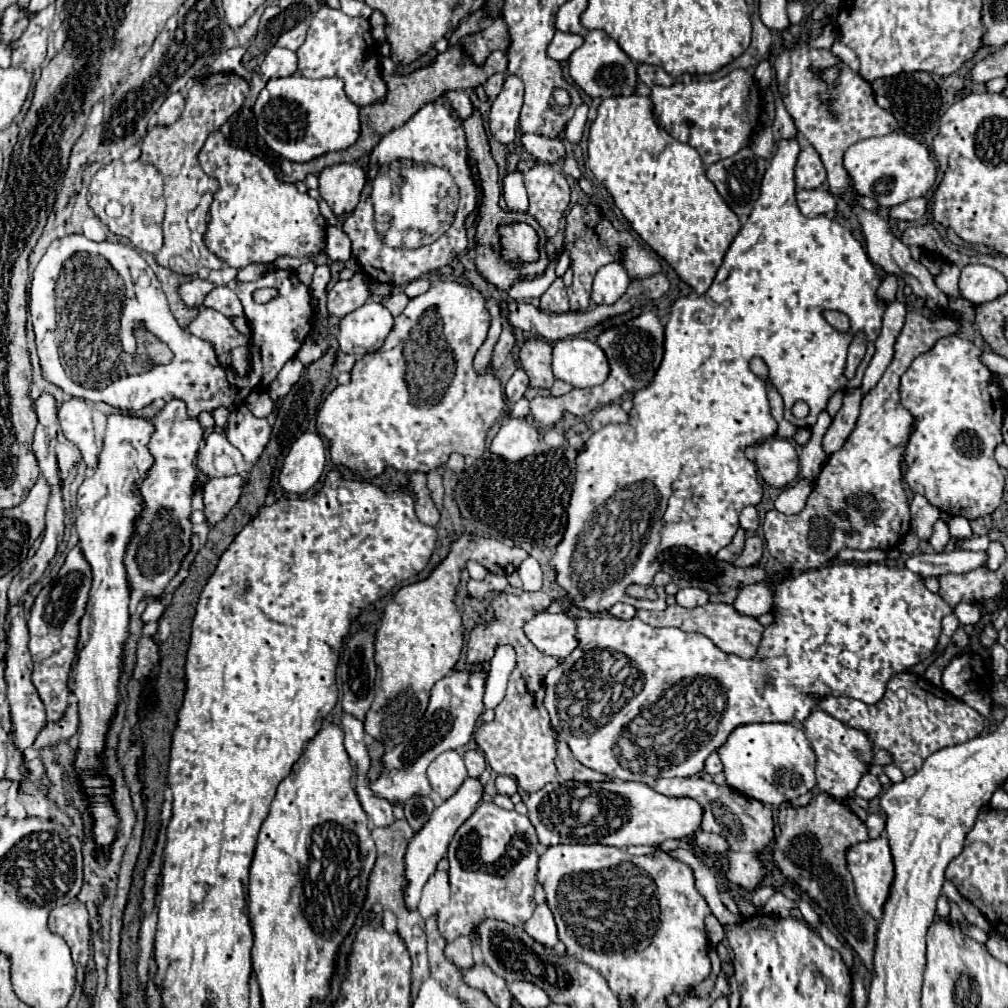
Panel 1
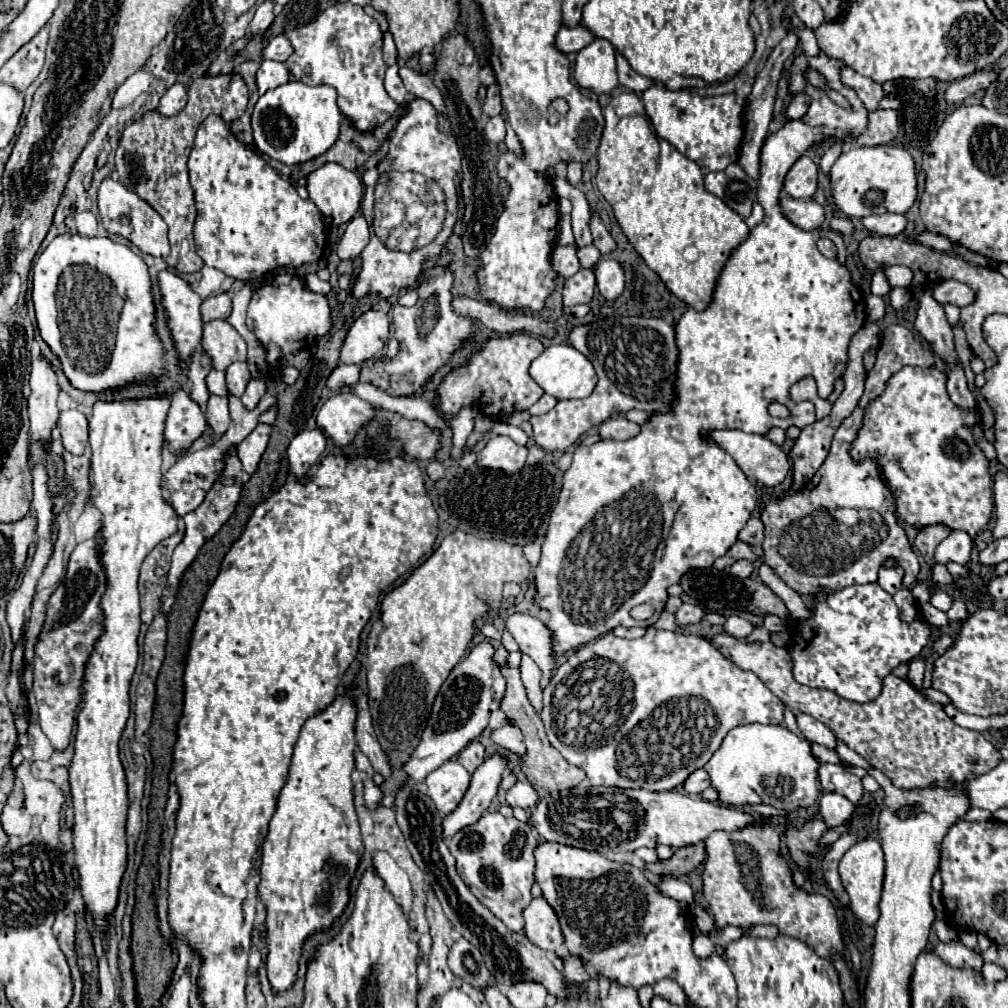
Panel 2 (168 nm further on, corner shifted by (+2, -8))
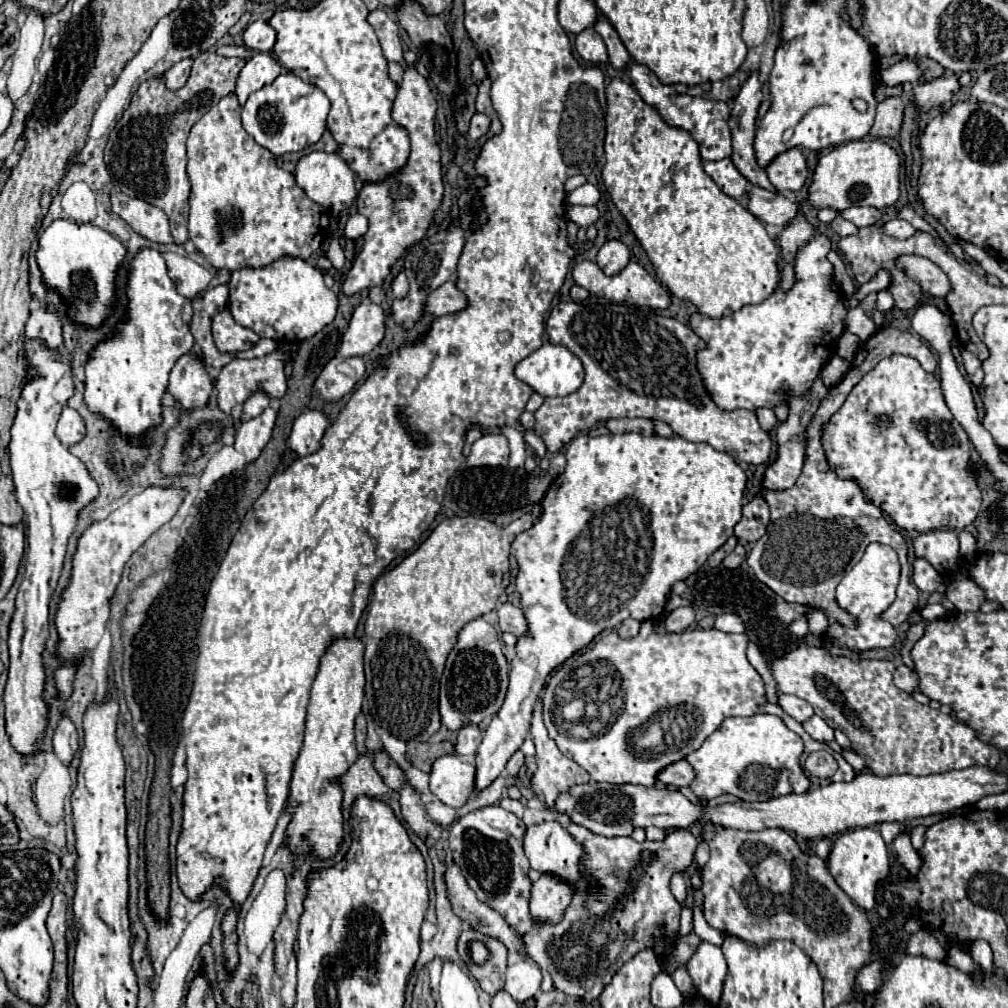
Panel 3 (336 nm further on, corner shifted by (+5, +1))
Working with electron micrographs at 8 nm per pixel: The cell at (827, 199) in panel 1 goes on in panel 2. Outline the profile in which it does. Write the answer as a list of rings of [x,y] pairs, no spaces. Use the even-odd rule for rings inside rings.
[[[780,196],[782,214],[800,230],[816,230],[824,222],[824,206],[814,200],[794,200],[790,196]]]

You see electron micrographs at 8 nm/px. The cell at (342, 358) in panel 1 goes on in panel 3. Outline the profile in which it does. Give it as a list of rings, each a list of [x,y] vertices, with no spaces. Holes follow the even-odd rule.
[[[333,357],[321,371],[321,375],[315,381],[315,389],[325,401],[337,401],[345,393],[349,393],[365,375],[365,363],[361,357]],[[343,365],[349,365],[351,373],[341,369]]]

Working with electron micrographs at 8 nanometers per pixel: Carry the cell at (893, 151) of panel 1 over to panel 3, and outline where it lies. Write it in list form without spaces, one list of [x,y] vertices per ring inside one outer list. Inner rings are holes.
[[[857,139],[843,143],[823,155],[813,173],[813,183],[809,187],[809,201],[821,209],[831,207],[833,211],[845,211],[855,205],[869,207],[889,207],[899,199],[901,193],[901,159],[899,153],[879,139]]]

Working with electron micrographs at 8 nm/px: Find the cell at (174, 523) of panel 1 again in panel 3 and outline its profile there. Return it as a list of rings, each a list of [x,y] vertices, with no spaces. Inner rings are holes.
[[[185,355],[177,361],[169,377],[169,393],[181,409],[197,409],[209,403],[213,381],[199,355]]]

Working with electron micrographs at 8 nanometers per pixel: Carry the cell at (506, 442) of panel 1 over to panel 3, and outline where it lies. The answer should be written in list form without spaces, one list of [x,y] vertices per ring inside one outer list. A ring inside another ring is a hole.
[[[483,435],[471,447],[469,467],[505,467],[509,463],[509,441],[505,435]]]

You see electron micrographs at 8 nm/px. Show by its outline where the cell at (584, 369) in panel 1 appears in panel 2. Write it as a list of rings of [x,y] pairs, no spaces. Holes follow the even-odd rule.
[[[558,344],[558,346],[548,346],[530,366],[530,376],[534,382],[550,396],[556,400],[568,400],[568,398],[586,398],[592,394],[596,386],[596,372],[590,364],[590,360],[580,354],[576,348],[570,344]]]

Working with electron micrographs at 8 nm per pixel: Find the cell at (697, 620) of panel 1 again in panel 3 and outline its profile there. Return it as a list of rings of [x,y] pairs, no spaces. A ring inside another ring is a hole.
[[[797,647],[797,649],[789,651],[789,655],[781,655],[781,659],[771,659],[769,669],[771,669],[771,675],[777,681],[781,693],[791,693],[791,695],[797,695],[799,699],[807,701],[829,727],[843,731],[849,737],[855,753],[859,757],[863,757],[867,767],[879,777],[903,775],[903,773],[925,777],[925,775],[933,775],[933,773],[967,769],[973,765],[997,767],[997,763],[999,763],[999,749],[993,747],[991,743],[983,741],[977,735],[977,731],[963,725],[961,721],[955,721],[951,715],[941,713],[939,709],[931,709],[929,705],[917,703],[911,693],[901,691],[893,683],[895,665],[891,661],[863,659],[863,661],[855,663],[845,657],[833,659],[821,647]]]

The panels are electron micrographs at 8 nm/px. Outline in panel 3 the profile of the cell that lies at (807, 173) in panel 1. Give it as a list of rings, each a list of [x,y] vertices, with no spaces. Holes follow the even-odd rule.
[[[789,149],[775,157],[767,167],[769,181],[777,191],[799,191],[809,175],[807,157],[799,149]]]

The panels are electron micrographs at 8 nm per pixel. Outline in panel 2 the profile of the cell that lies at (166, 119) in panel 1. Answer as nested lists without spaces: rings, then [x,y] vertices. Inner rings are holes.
[[[176,82],[176,84],[172,84],[172,86],[166,90],[166,94],[162,96],[160,106],[158,106],[158,112],[160,112],[162,116],[174,116],[176,112],[180,112],[180,108],[184,108],[186,100],[188,100],[186,86],[180,84],[180,82]]]

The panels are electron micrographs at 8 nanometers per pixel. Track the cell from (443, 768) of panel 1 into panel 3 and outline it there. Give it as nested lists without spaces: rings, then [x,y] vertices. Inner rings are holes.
[[[457,755],[439,757],[429,773],[431,793],[449,807],[461,807],[473,793],[475,767]]]

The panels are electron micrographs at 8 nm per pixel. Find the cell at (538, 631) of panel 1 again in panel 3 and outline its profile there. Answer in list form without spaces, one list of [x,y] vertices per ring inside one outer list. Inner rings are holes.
[[[501,603],[497,613],[499,613],[501,631],[509,631],[515,637],[523,637],[529,633],[529,627],[525,623],[525,615],[523,615],[521,607],[515,607],[511,603]]]

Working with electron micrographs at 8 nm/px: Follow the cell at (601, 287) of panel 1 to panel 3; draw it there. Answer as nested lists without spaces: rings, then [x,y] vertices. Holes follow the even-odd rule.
[[[617,239],[607,241],[597,253],[597,265],[605,275],[621,273],[627,267],[627,263],[629,263],[629,249]]]

